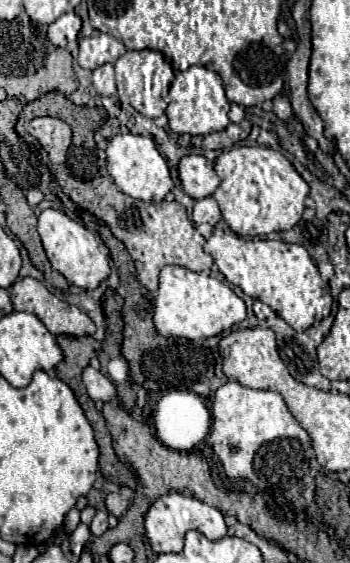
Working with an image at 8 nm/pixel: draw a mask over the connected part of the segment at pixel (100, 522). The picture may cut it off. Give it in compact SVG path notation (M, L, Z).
M98 510L92 524L90 524L90 532L94 536L102 536L108 530L108 512L106 510Z

